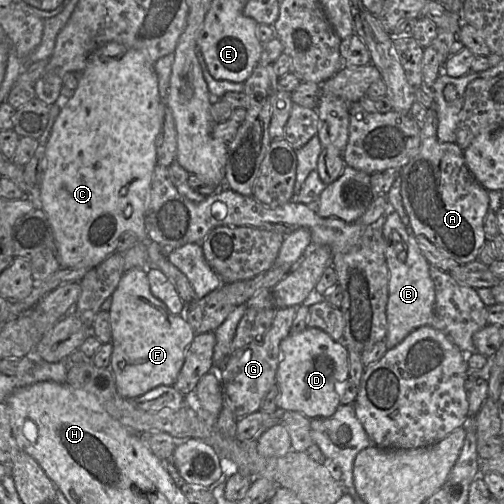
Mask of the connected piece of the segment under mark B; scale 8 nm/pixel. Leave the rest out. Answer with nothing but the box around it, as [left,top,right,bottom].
[382,209,435,350]

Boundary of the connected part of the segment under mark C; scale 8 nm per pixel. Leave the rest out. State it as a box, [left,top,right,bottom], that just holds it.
[40,42,198,304]

